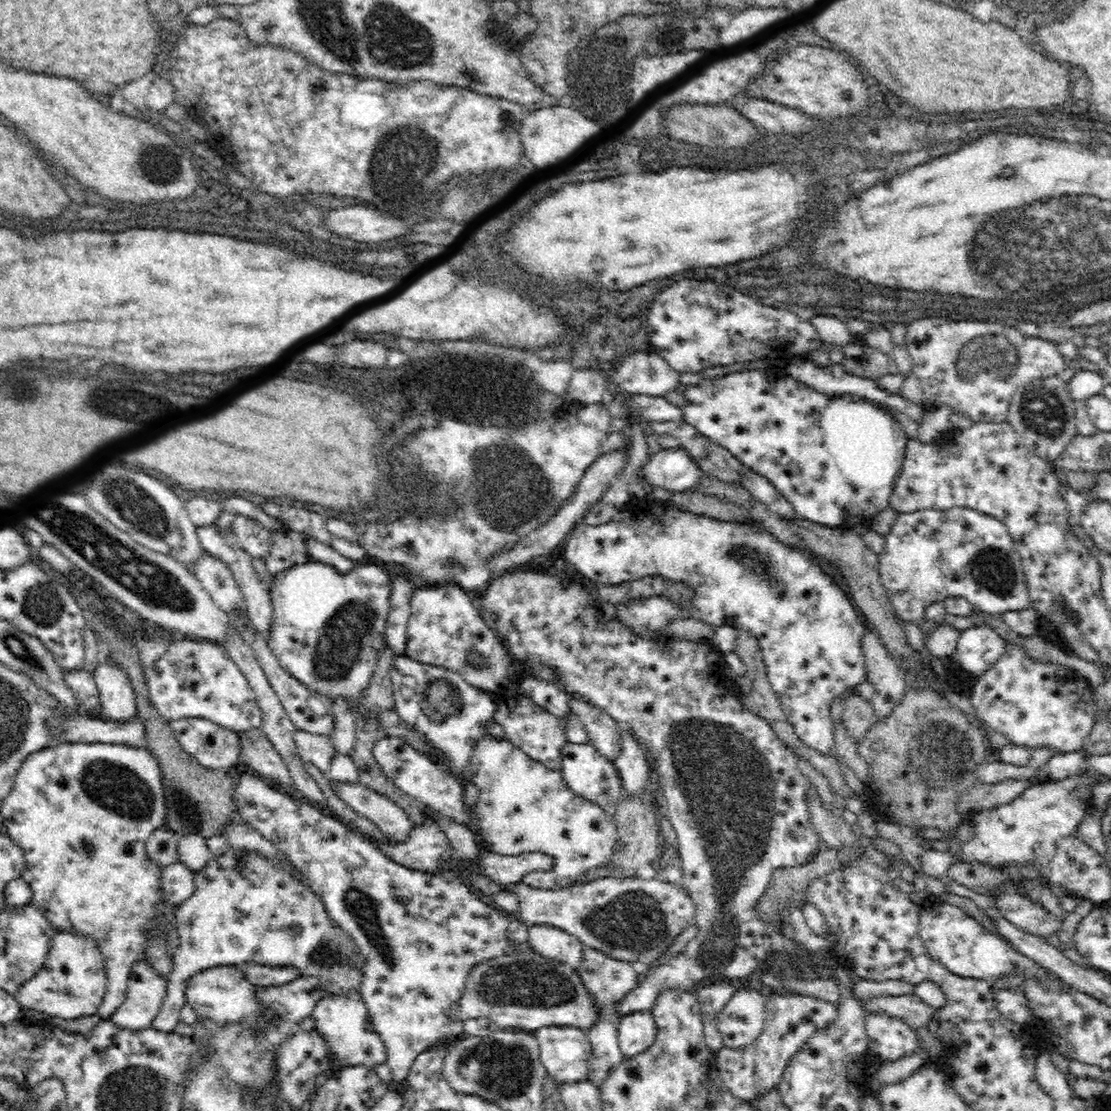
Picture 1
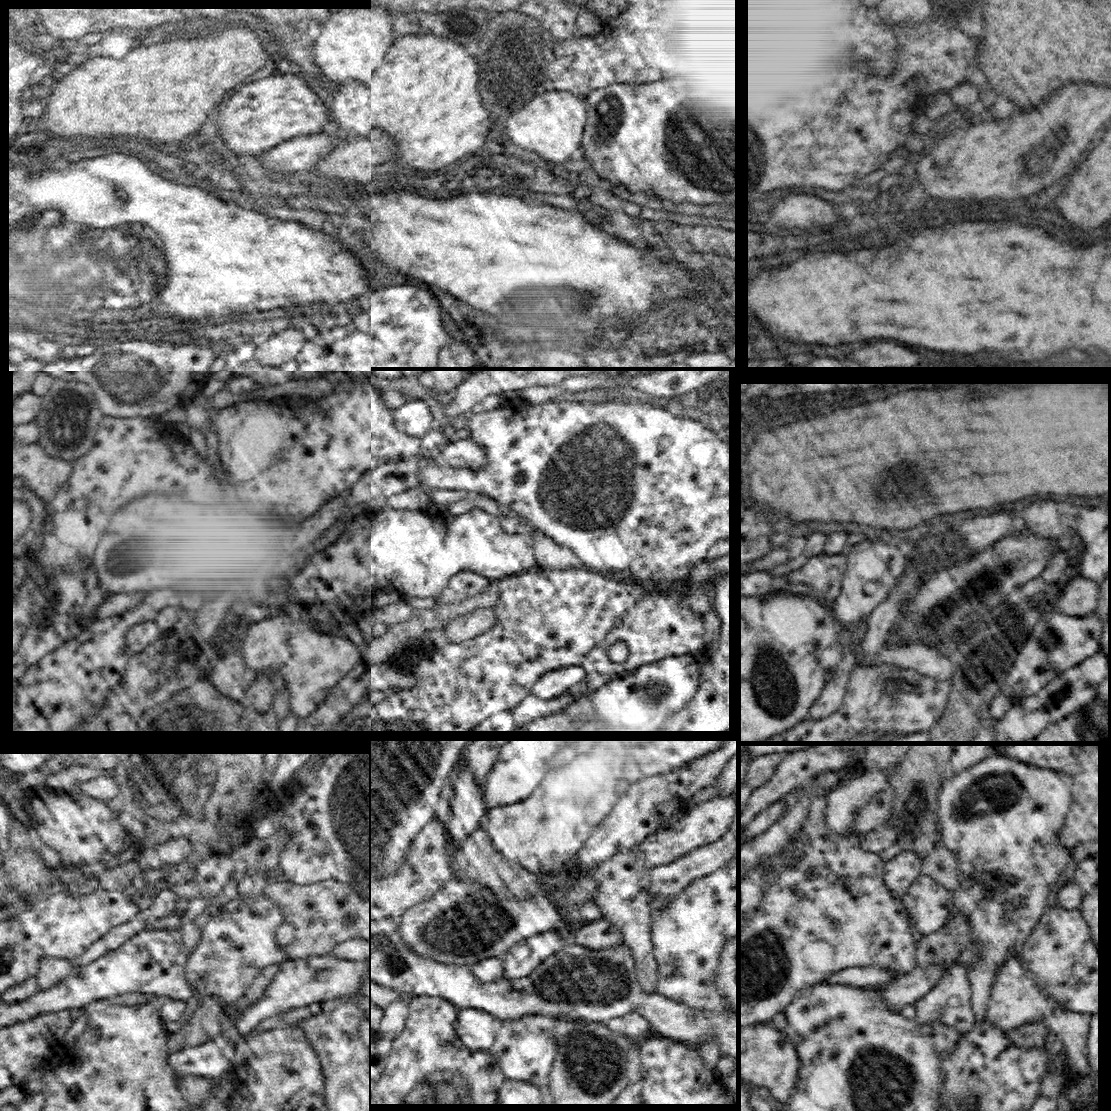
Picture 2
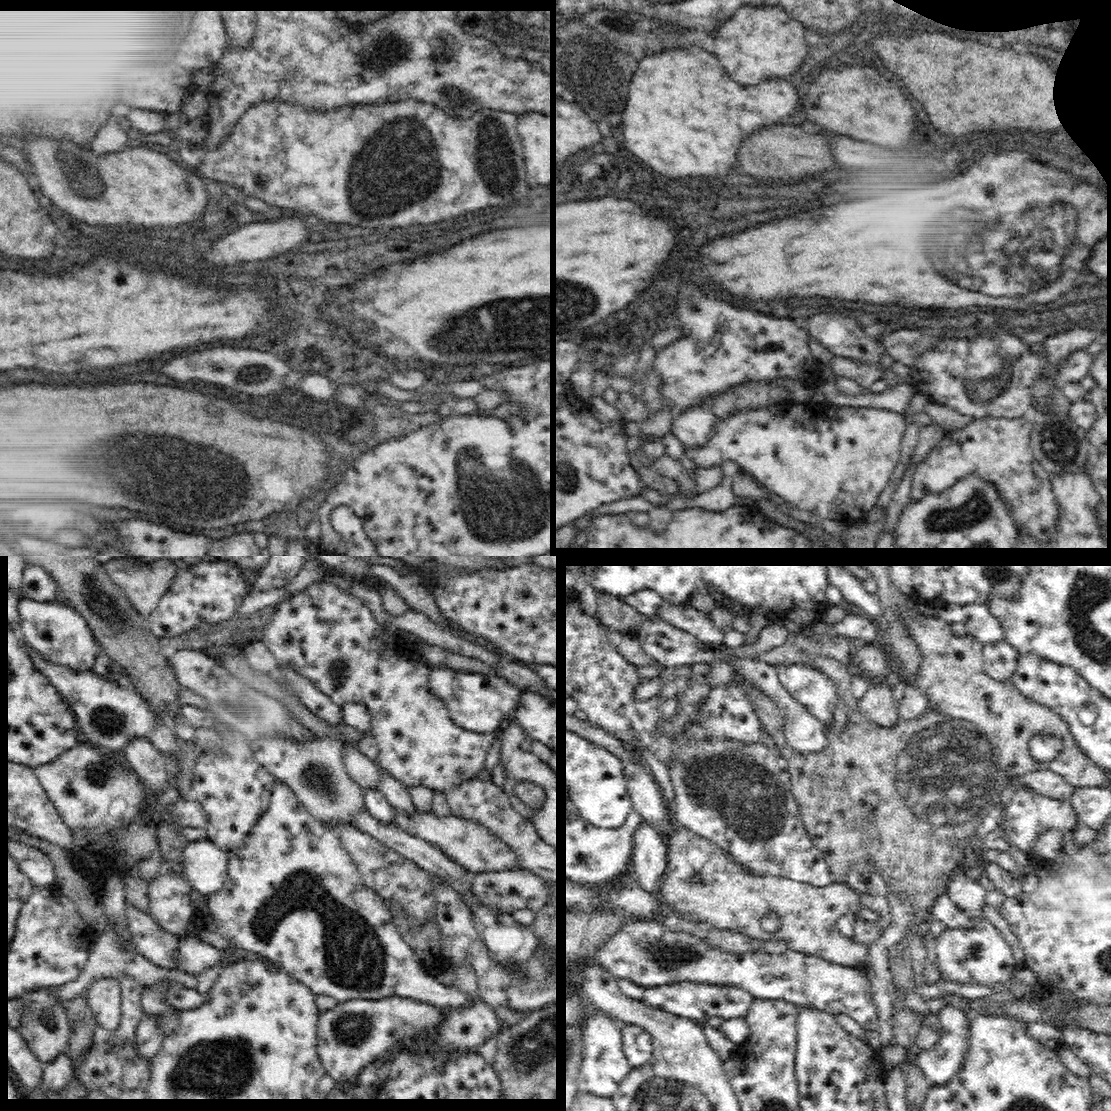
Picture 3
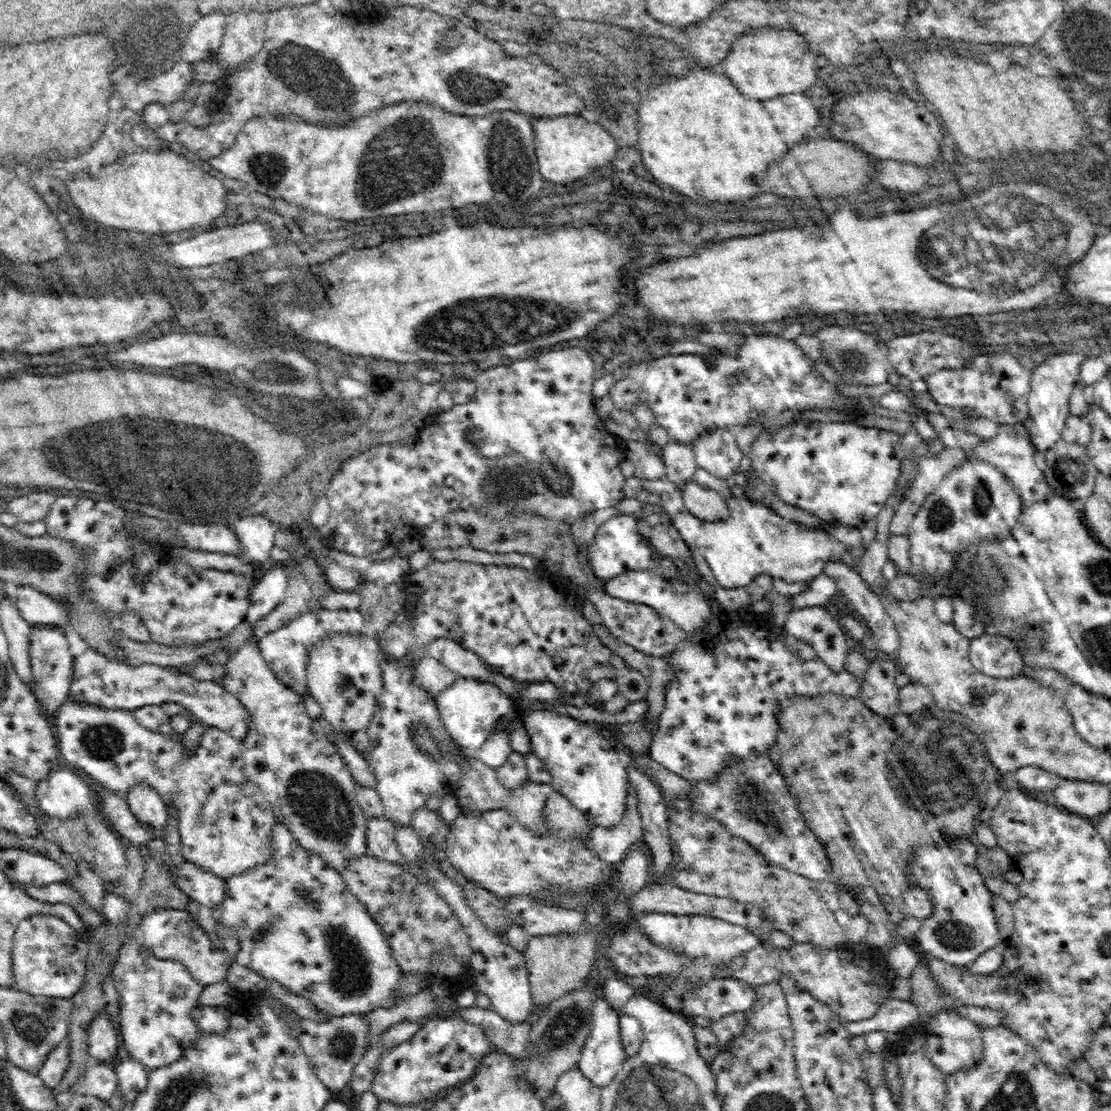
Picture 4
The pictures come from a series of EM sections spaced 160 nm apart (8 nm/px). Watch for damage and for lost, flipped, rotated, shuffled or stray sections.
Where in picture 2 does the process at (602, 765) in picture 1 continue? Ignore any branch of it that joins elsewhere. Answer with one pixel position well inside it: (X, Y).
(522, 763)

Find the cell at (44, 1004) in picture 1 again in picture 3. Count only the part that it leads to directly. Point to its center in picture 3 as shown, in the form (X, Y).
(104, 995)

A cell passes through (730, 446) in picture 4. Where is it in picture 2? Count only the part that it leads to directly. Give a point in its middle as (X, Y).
(412, 418)

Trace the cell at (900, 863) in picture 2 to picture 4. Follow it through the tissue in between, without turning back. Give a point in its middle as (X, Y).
(199, 885)

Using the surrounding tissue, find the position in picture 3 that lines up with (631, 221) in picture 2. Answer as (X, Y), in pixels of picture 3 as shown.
(467, 235)

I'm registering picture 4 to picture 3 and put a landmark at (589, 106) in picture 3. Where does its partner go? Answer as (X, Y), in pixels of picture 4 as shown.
(594, 114)

